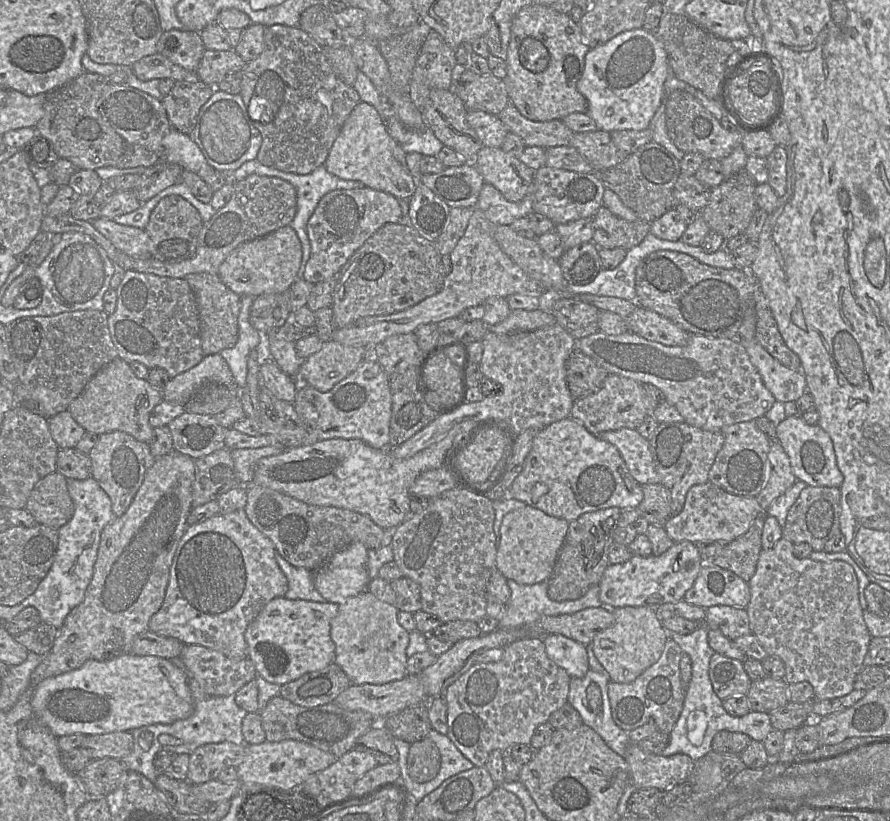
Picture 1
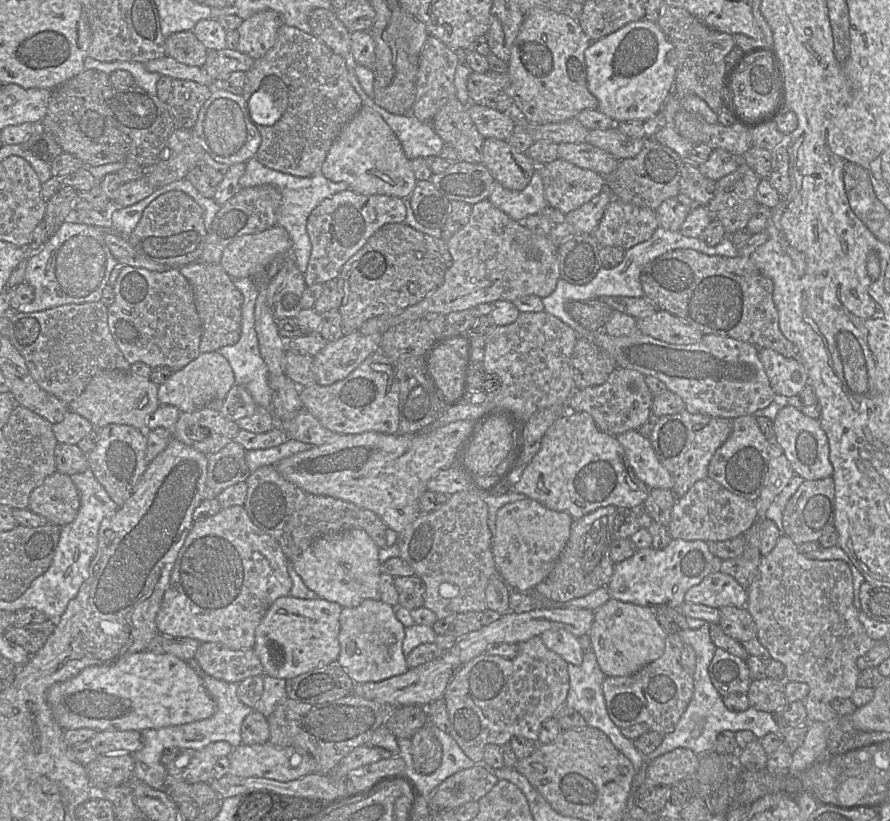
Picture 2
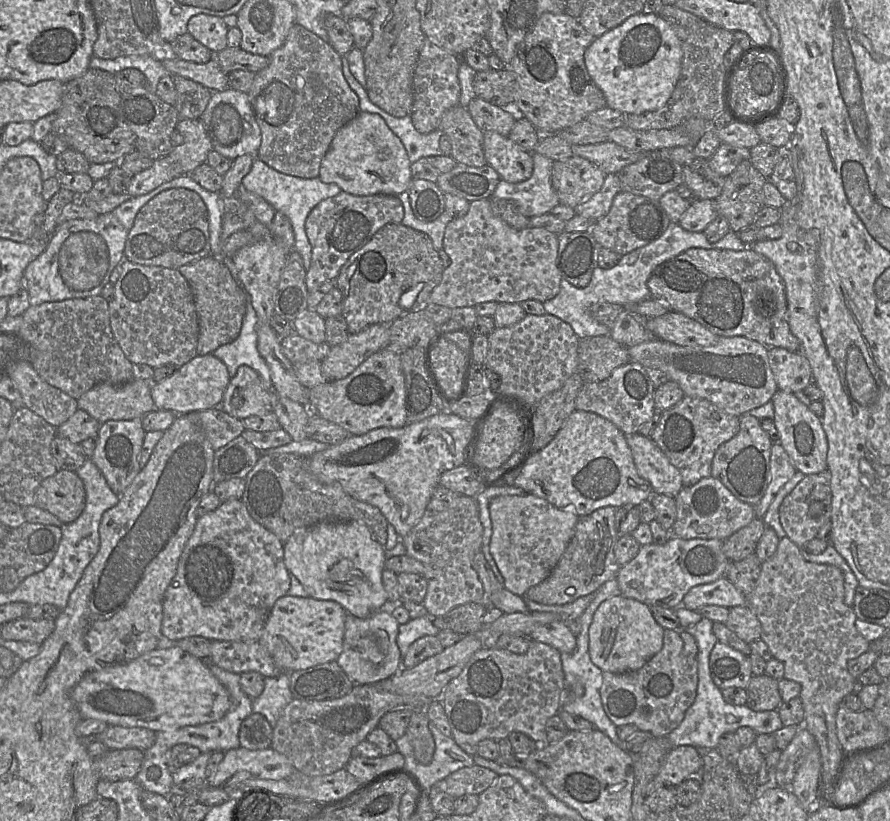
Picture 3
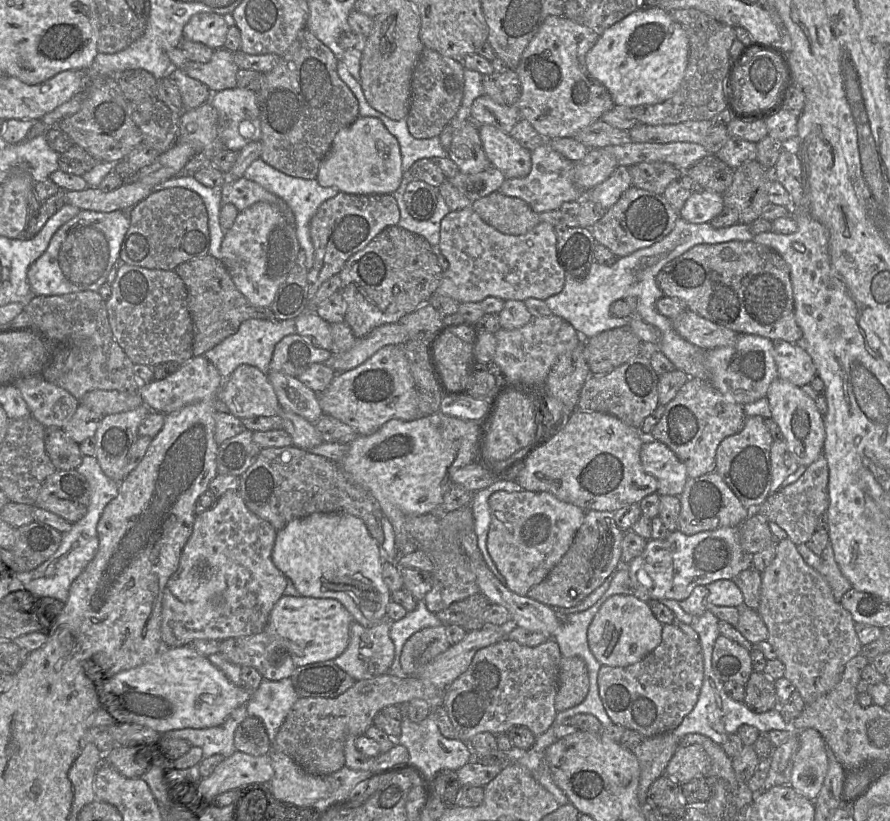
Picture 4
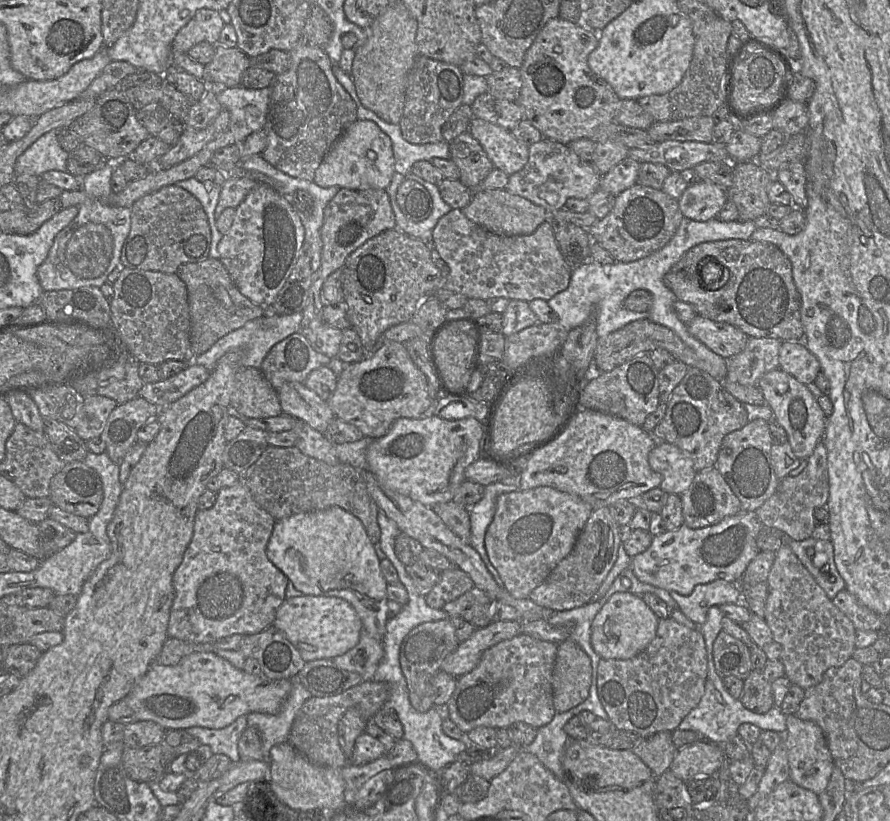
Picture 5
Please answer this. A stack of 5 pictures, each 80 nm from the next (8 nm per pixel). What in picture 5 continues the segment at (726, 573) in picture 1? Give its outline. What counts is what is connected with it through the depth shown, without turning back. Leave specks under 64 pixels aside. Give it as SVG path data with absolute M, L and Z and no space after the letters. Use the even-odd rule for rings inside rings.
M724 579L698 584L687 596L674 591L670 591L669 594L676 601L681 612L697 626L705 623L708 610L712 606L743 603L741 585Z

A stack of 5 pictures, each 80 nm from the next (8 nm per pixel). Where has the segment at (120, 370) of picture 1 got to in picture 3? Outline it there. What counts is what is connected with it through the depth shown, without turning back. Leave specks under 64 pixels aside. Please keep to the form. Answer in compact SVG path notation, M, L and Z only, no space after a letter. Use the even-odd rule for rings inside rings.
M134 379L123 385L101 383L85 392L77 400L78 409L86 411L101 424L108 420L132 420L142 418L156 409L151 397L151 382Z

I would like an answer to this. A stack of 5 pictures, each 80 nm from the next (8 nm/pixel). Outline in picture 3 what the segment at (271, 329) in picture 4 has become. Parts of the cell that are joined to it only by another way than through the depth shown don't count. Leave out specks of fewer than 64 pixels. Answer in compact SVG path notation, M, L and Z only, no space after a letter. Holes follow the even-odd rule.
M246 294L246 313L239 336L233 342L220 346L212 354L226 365L230 378L236 375L240 366L246 365L259 374L266 389L272 390L269 367L257 348L257 322L251 298Z

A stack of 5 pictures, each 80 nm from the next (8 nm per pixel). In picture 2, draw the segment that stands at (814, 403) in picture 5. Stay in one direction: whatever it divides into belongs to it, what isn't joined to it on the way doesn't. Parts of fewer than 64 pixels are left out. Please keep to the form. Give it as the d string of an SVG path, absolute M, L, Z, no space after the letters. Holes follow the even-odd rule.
M782 406L773 421L775 441L782 448L794 475L804 480L832 477L833 466L829 460L829 444L826 433L817 419L810 418L793 406Z

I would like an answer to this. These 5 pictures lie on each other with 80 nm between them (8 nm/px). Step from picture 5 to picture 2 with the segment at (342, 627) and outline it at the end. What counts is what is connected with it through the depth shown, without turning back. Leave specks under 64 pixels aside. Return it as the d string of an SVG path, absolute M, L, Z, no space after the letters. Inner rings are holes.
M292 596L277 598L266 611L255 631L253 650L261 661L264 675L291 679L337 660L342 607L321 598Z

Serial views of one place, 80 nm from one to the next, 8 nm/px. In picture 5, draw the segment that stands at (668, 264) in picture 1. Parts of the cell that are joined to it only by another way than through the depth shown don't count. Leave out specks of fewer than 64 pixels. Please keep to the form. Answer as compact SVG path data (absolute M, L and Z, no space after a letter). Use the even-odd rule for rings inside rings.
M728 239L698 244L670 268L663 280L676 299L691 305L697 315L733 325L749 337L805 343L800 295L793 280L792 265L772 243ZM706 258L715 259L729 270L727 282L718 289L708 289L700 282L700 269Z

